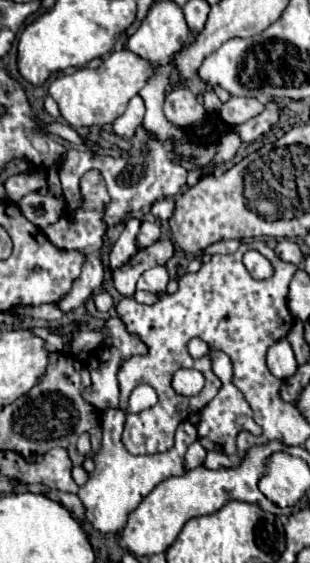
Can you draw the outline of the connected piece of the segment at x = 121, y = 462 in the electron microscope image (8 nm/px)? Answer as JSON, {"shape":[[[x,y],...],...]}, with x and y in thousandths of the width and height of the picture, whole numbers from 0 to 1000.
{"shape":[[[348,725],[329,732],[329,789],[316,806],[303,806],[310,838],[290,845],[290,853],[252,870],[252,885],[271,895],[277,927],[316,945],[316,948],[381,948],[419,917],[426,906],[535,849],[548,845],[587,845],[594,842],[594,806],[600,796],[632,782],[632,760],[613,750],[587,750],[561,774],[561,792],[523,806],[490,810],[426,810],[387,774],[394,774],[394,753],[400,753],[400,728],[387,725]]]}

